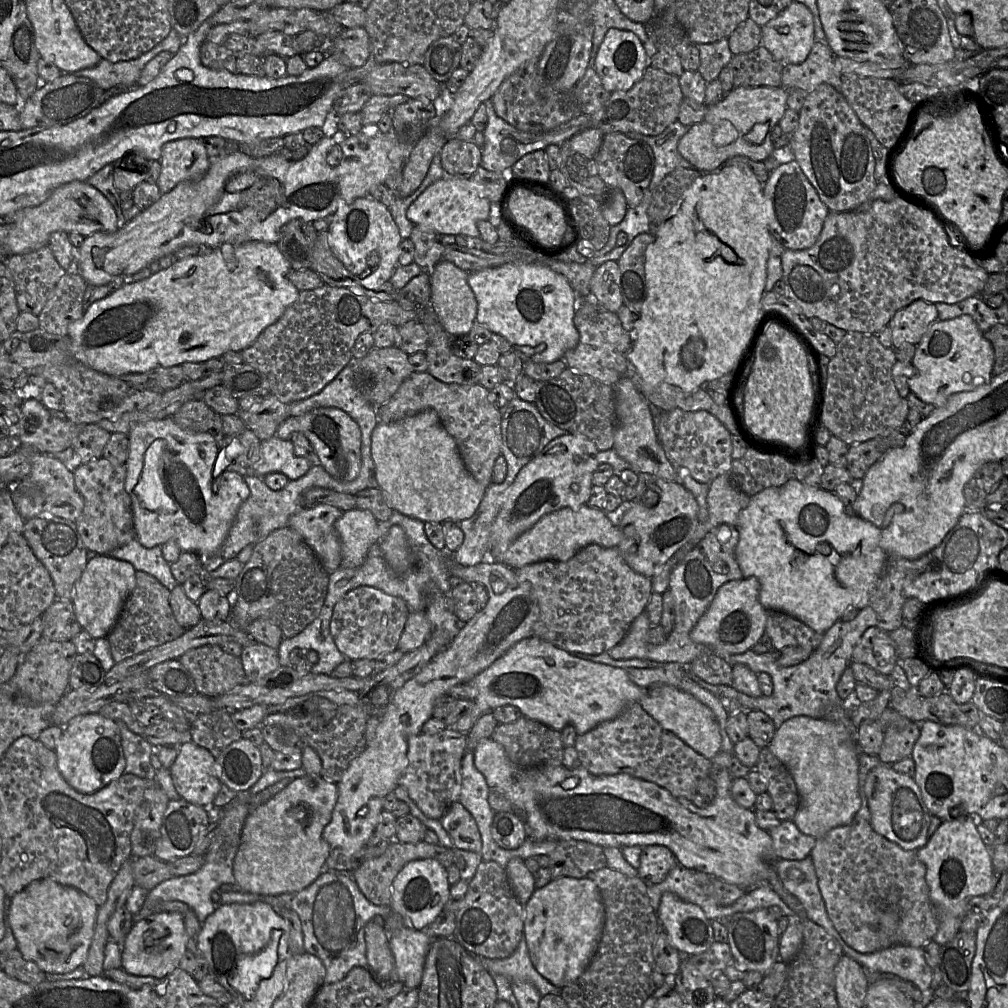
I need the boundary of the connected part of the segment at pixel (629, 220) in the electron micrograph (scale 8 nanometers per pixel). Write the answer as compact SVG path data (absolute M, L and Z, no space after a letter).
M646 194L643 201L638 206L628 207L623 220L610 227L609 239L603 248L596 250L596 257L610 252L617 246L617 236L621 231L627 234L627 243L630 243L638 234L649 232L650 223L647 209L651 202L651 196L652 194Z

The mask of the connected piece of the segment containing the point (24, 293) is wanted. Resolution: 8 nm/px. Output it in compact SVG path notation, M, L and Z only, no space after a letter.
M48 246L20 254L7 255L5 263L13 279L19 310L21 312L32 313L36 316L42 311L57 283L67 272L57 262L52 250Z

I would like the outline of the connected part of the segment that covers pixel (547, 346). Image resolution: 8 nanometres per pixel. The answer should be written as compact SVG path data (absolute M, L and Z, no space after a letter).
M513 262L468 272L467 281L477 301L476 323L506 338L511 351L523 362L552 363L576 347L579 341L579 332L574 325L577 294L565 276L536 262Z

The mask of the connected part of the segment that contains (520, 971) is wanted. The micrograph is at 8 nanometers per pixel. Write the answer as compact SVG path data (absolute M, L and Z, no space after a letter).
M524 937L516 950L507 958L491 959L478 954L470 954L490 975L502 975L510 982L530 983L541 996L547 994L560 995L561 988L549 982L534 967Z

